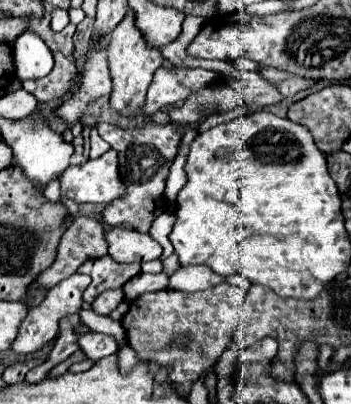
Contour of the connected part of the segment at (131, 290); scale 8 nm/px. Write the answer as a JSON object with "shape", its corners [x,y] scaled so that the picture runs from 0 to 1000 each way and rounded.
{"shape":[[[393,676],[393,686],[370,691],[353,705],[353,730],[359,730],[359,745],[382,745],[387,735],[399,735],[416,720],[462,720],[462,715],[479,715],[479,681],[473,676],[450,676],[450,681]]]}

